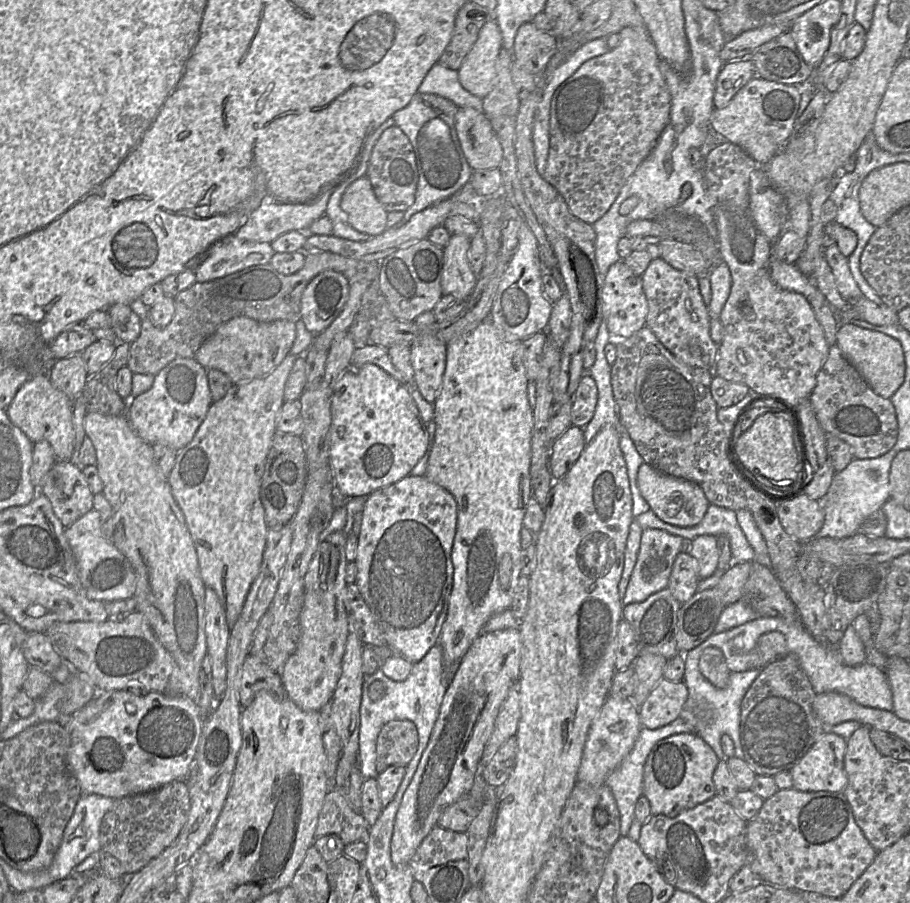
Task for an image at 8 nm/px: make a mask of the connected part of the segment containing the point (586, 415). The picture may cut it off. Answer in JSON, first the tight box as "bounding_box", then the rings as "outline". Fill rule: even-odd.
{"bounding_box":[571,372,598,428],"outline":[[[587,372],[580,379],[571,409],[572,424],[584,428],[592,419],[597,404],[598,389]]]}

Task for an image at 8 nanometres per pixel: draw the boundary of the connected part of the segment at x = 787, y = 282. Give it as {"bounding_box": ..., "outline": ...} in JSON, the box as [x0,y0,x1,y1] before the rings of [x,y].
{"bounding_box":[769,259,818,298],"outline":[[[774,259],[769,262],[769,273],[772,281],[782,289],[794,291],[806,298],[818,288],[815,283],[801,273],[796,264]]]}

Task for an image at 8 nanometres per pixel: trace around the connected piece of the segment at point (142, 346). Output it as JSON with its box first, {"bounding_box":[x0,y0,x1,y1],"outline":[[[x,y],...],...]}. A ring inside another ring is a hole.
{"bounding_box":[128,251,379,375],"outline":[[[308,251],[304,266],[292,275],[283,275],[269,263],[252,266],[207,282],[196,282],[174,298],[175,313],[164,328],[153,325],[149,317],[141,320],[138,338],[130,344],[128,368],[132,373],[156,375],[177,358],[194,358],[202,343],[217,328],[236,317],[248,317],[259,322],[301,319],[301,298],[310,281],[319,273],[333,270],[342,273],[349,282],[366,280],[377,283],[379,261],[346,258],[330,251]]]}

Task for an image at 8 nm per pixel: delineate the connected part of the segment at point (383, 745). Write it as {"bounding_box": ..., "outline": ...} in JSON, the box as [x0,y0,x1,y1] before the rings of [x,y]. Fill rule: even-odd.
{"bounding_box":[376,720,418,774],"outline":[[[391,720],[384,724],[377,738],[376,770],[380,774],[389,766],[406,767],[418,749],[418,731],[409,720]]]}

